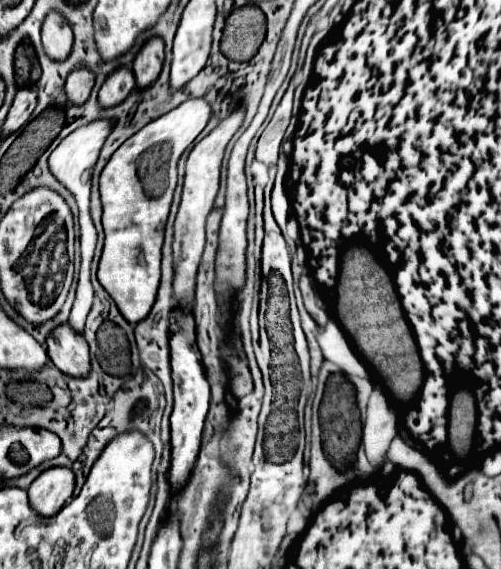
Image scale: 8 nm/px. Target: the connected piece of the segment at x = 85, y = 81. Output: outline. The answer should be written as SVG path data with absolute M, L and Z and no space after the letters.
M75 67L67 81L65 81L65 97L67 97L67 103L71 105L83 105L91 93L91 87L93 87L95 79L93 79L93 73L85 67Z

